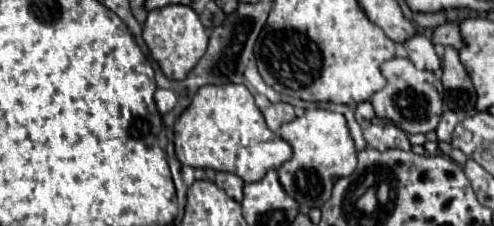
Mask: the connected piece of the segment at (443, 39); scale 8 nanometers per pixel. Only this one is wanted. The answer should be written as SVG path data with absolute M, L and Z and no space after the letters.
M445 23L433 31L432 42L444 46L452 46L457 50L465 47L465 41L461 37L461 29L457 23Z

